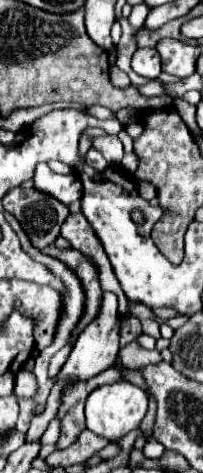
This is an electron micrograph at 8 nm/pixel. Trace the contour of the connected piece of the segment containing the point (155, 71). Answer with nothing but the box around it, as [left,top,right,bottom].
[131,48,161,80]

